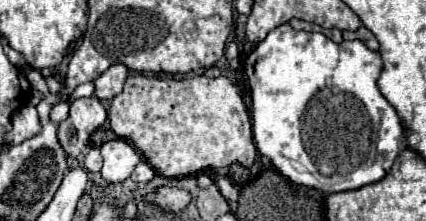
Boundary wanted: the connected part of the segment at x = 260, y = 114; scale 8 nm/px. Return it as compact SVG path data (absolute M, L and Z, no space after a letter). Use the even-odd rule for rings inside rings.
M288 23L280 25L276 29L272 29L266 39L262 39L258 43L258 47L248 55L244 61L244 72L248 79L248 85L251 93L251 111L252 115L252 135L254 135L254 145L258 149L260 155L268 157L272 161L272 165L279 173L282 173L286 179L290 179L292 183L302 183L306 187L314 187L322 193L338 193L338 191L348 191L348 189L358 189L364 187L368 183L380 181L390 169L394 159L398 157L398 151L402 149L404 141L406 141L406 129L396 113L396 109L382 97L376 81L380 77L382 71L382 59L378 51L372 51L366 47L366 43L354 39L354 41L342 41L342 43L334 43L332 39L328 39L324 33L314 33L314 31L296 31L292 29Z

